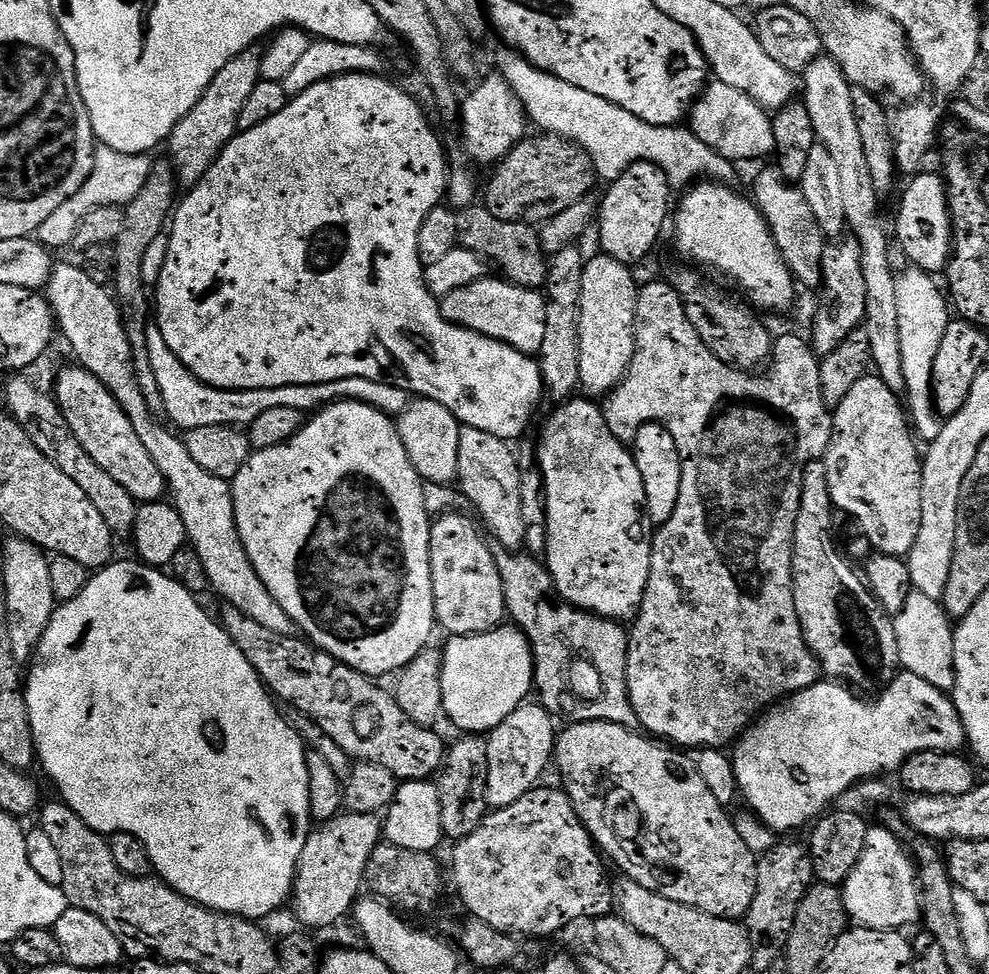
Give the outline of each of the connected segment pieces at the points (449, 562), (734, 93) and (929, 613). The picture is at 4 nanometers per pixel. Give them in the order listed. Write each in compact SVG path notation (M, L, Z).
M444 514L432 525L430 534L430 570L434 586L434 610L437 625L445 628L452 636L477 636L479 632L491 632L501 627L506 620L504 587L498 574L493 549L488 549L489 541L480 537L480 532L461 514Z
M709 83L692 105L690 127L694 135L706 142L706 146L733 162L760 160L763 156L771 157L776 151L772 116L758 102L742 94L742 90L734 90L734 86Z
M913 591L906 598L906 606L894 618L896 637L898 638L898 654L903 671L922 678L922 682L930 682L940 692L951 693L956 686L956 667L954 666L954 631L953 621L941 601L926 598L926 594Z

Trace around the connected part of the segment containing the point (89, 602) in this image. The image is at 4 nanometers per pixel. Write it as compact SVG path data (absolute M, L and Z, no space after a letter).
M117 559L106 568L99 569L89 579L88 585L82 590L82 594L78 594L78 598L65 600L57 607L55 614L50 618L50 626L46 626L46 632L42 634L42 640L38 642L36 653L32 655L32 659L27 665L24 697L28 707L32 741L36 743L38 764L44 767L45 774L56 783L56 788L60 791L59 799L68 804L70 810L74 810L74 814L78 814L78 818L82 818L82 822L86 822L86 826L90 826L95 832L99 832L105 837L121 832L138 838L138 842L142 842L146 846L146 854L150 854L150 862L155 875L178 894L182 894L187 900L192 900L195 904L201 904L203 908L209 908L215 912L225 912L231 916L240 916L243 920L253 922L263 921L263 916L268 916L271 912L278 911L283 904L285 907L289 903L292 884L296 881L296 863L302 854L302 846L306 846L308 833L314 827L312 811L310 810L310 778L306 774L306 747L304 741L301 740L293 725L288 720L287 722L284 721L283 714L276 709L278 707L277 701L272 693L268 691L268 687L260 680L254 666L250 666L250 662L246 662L246 654L242 654L242 650L238 650L238 646L234 646L234 642L224 625L213 613L211 616L196 601L199 600L197 593L186 590L186 586L179 584L167 571L154 568L151 564L137 562L135 559L132 559L133 561L119 560Z

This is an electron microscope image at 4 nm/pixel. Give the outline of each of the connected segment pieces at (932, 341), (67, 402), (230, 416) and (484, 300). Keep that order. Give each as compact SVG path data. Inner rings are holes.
M908 266L896 277L898 286L898 330L902 338L902 374L906 391L906 406L910 411L914 432L921 441L931 442L938 438L942 427L941 417L932 399L932 371L934 358L938 358L938 346L950 323L950 300L935 284L929 273L915 266ZM944 295L944 296L943 296ZM908 396L908 400L907 400ZM924 439L924 440L923 440Z
M71 367L61 370L56 380L54 399L74 438L82 442L82 450L86 450L86 454L90 454L90 458L94 458L94 462L98 462L98 466L102 466L102 470L106 470L106 474L110 474L110 478L120 483L136 501L163 501L166 485L162 470L154 466L154 458L150 458L146 446L142 446L134 426L130 426L130 418L126 418L114 394L110 394L110 390L106 390L106 386L102 386L102 382L98 382L98 378L85 368Z
M159 329L149 331L149 352L152 368L162 390L162 399L167 419L173 421L177 429L188 431L203 426L247 426L259 418L263 412L275 410L277 406L290 406L290 410L298 410L305 414L315 413L325 404L333 404L339 400L362 402L366 406L374 406L385 412L387 416L397 417L408 409L410 393L394 386L390 382L374 382L370 378L342 378L338 382L311 384L310 386L278 386L270 390L226 390L215 388L202 382L197 376L190 374L186 366L166 345Z
M481 278L440 300L442 314L451 324L461 324L483 336L501 340L520 352L539 353L546 334L546 299L537 289L520 288L503 278Z

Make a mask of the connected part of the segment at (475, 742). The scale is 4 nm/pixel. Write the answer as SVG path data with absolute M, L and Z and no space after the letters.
M464 734L447 745L444 765L435 781L442 812L442 830L449 841L466 838L484 821L490 809L486 798L486 770L488 769L488 741L480 734Z

